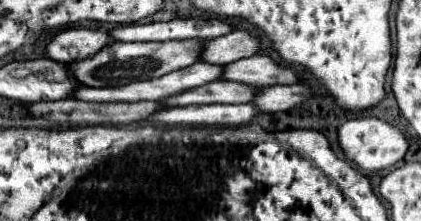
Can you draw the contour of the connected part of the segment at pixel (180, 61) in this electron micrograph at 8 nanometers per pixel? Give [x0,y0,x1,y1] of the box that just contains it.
[69,39,201,87]

